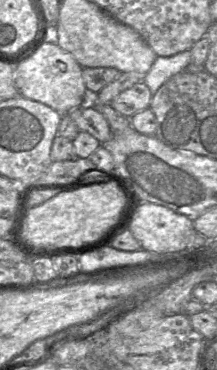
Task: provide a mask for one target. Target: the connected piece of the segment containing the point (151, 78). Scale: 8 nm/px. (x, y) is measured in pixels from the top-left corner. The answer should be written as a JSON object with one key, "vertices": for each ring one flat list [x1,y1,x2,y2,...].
{"vertices":[[191,50,172,56,157,56,150,70,144,75,144,83,149,87,152,96,172,76,186,70,191,64]]}

